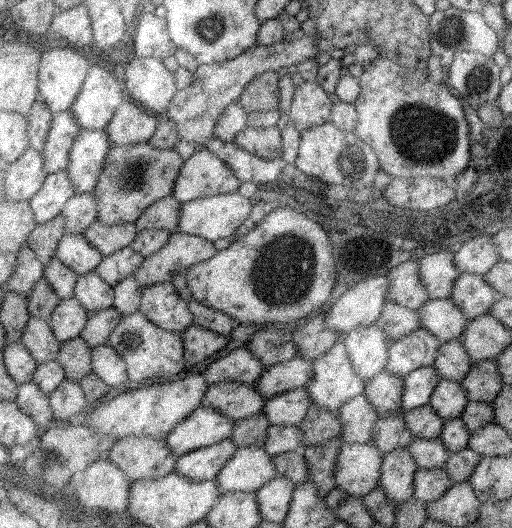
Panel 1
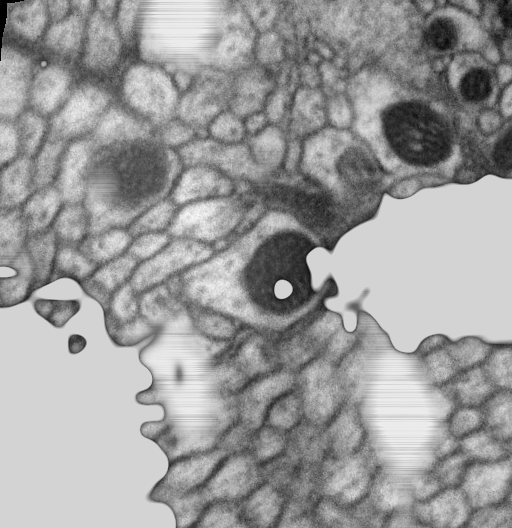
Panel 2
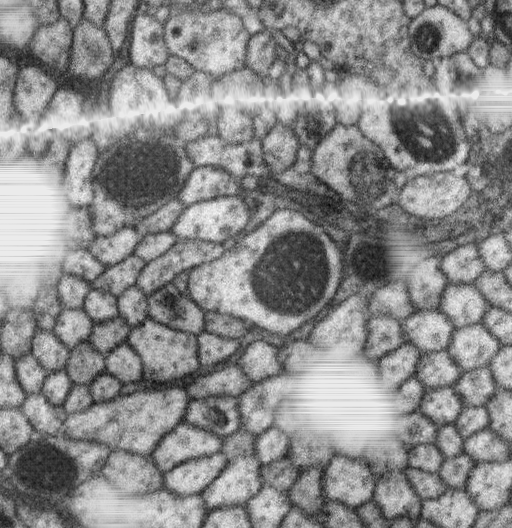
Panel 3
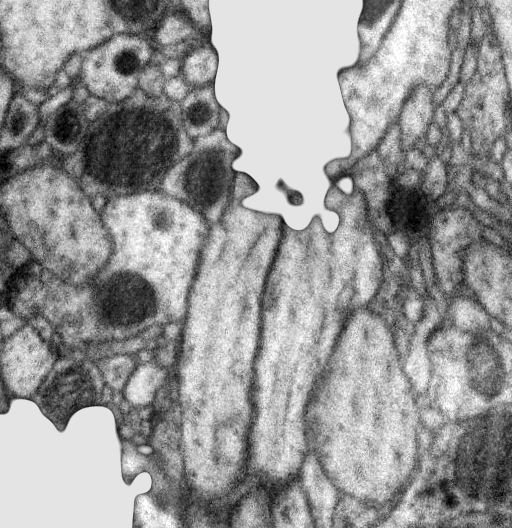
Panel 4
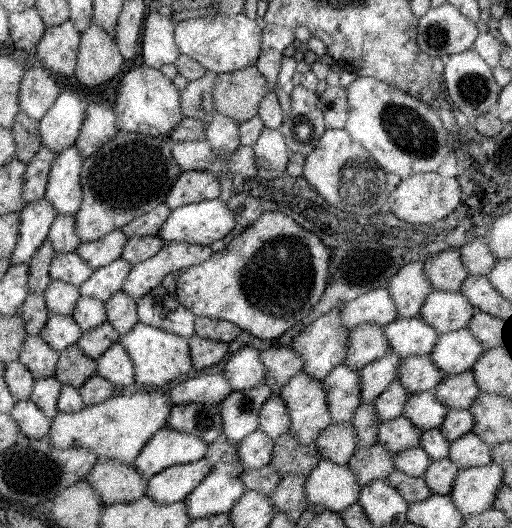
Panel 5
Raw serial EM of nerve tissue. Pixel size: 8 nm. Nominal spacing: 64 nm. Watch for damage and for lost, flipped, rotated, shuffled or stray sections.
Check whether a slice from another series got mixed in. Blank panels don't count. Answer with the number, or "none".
4

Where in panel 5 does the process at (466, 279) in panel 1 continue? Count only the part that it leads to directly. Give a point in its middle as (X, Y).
(447, 311)

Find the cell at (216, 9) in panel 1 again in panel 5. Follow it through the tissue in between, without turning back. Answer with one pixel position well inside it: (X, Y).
(221, 44)

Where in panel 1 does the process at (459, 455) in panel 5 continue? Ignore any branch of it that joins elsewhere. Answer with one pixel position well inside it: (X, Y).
(493, 441)

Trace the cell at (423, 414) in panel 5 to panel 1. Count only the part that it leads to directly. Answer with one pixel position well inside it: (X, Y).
(450, 400)

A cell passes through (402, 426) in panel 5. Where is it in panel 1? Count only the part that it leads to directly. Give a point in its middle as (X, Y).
(425, 423)

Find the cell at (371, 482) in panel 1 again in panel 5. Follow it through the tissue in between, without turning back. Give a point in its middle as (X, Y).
(332, 486)

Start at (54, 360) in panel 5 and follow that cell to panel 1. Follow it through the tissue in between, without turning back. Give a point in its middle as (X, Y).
(39, 338)

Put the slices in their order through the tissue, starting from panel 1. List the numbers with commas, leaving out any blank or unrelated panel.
1, 2, 3, 5

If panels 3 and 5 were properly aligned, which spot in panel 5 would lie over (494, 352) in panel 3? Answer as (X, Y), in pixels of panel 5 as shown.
(484, 354)

